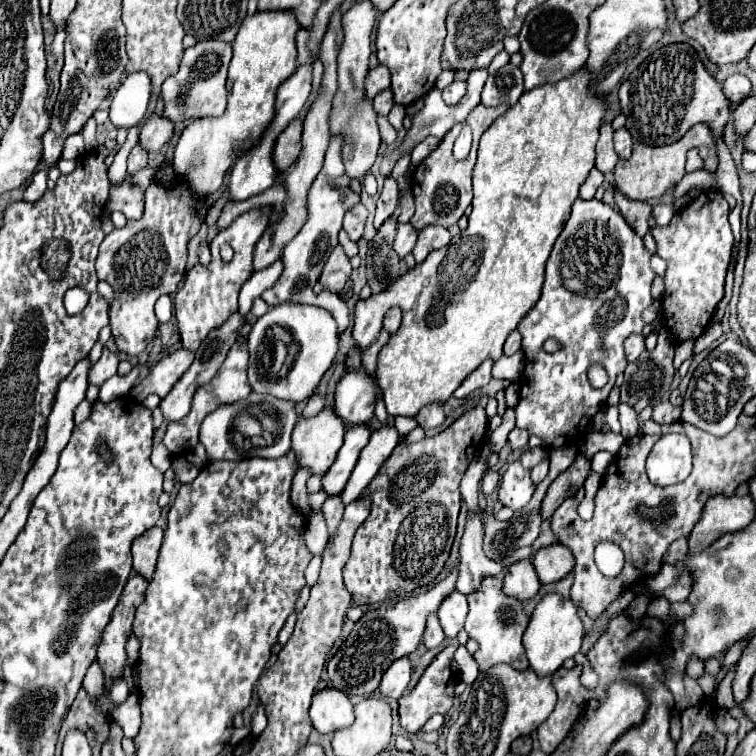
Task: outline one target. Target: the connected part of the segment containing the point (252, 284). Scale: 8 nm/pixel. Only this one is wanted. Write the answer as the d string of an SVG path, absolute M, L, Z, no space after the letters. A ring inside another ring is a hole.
M278 260L274 266L252 274L252 278L240 290L240 308L238 308L240 316L246 316L252 308L252 300L258 298L266 288L270 288L278 280L278 276L282 274L282 266L284 266L284 262Z

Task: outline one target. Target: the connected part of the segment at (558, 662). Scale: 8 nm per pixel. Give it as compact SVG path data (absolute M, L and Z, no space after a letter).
M560 594L544 596L542 602L532 612L530 624L524 632L524 648L530 660L530 668L542 678L554 674L564 664L564 660L580 652L582 636L584 628L578 618L578 608L574 608L574 604L570 604L570 600L564 600Z

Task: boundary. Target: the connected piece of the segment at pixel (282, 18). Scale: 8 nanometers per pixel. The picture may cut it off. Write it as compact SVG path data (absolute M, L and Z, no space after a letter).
M256 12L254 16L246 16L240 24L240 30L232 42L234 56L228 67L228 82L230 83L230 96L228 96L228 108L220 118L198 118L192 120L186 130L182 132L176 150L174 150L174 172L180 176L182 182L190 184L194 188L196 196L210 196L214 194L222 182L230 166L248 152L256 140L264 134L264 130L270 126L274 118L274 102L276 102L276 90L278 86L292 76L296 68L296 32L300 30L300 24L294 20L292 12Z

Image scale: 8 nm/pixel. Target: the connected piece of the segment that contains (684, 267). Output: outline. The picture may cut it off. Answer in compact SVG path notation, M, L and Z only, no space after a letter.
M704 190L686 208L678 210L666 228L656 226L652 230L652 236L658 244L658 256L662 260L666 260L666 264L668 264L668 270L664 274L666 290L664 290L664 298L662 298L662 308L664 308L662 326L670 332L670 336L676 344L686 342L686 340L696 340L710 324L714 308L718 306L718 302L724 296L724 278L726 278L726 270L730 264L730 248L734 244L728 214L730 214L730 206L728 206L726 198L722 196L722 192Z

